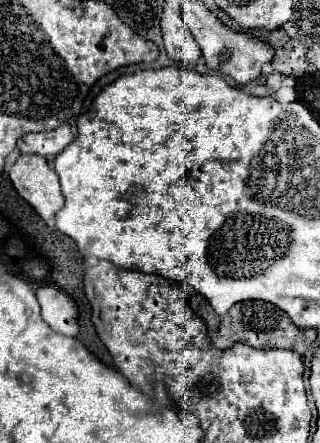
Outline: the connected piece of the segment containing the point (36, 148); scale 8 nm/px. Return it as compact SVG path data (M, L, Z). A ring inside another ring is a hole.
M64 124L50 132L38 132L38 134L26 134L18 140L22 154L40 154L44 158L54 158L60 154L70 142L74 140L70 124Z

